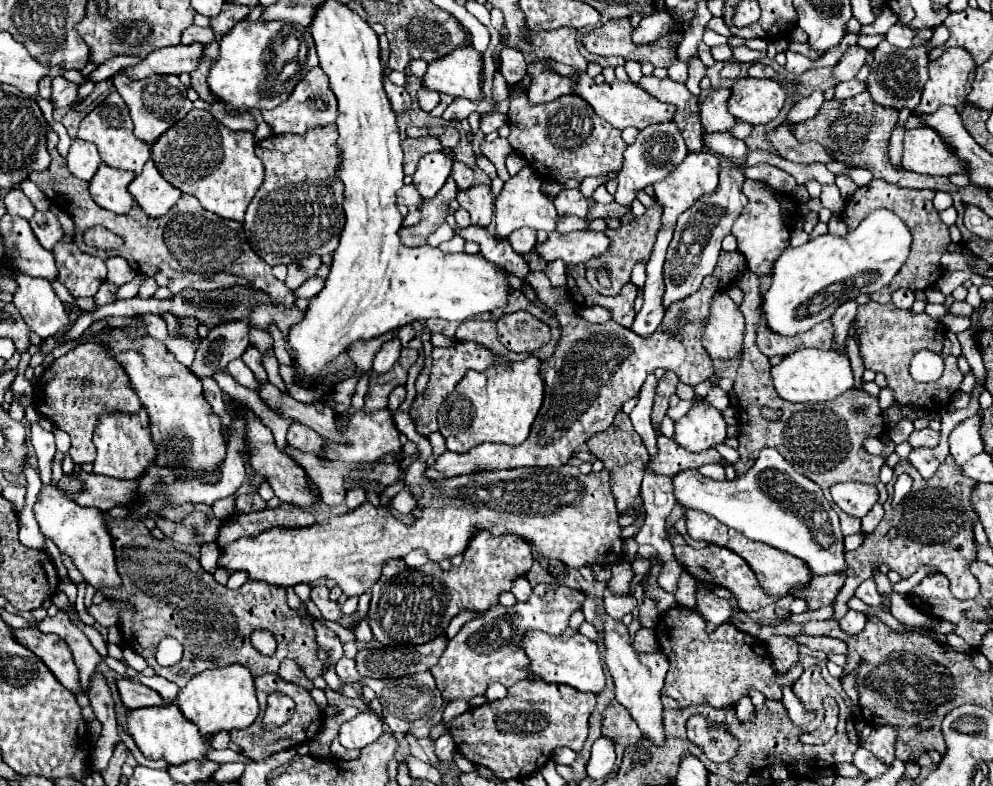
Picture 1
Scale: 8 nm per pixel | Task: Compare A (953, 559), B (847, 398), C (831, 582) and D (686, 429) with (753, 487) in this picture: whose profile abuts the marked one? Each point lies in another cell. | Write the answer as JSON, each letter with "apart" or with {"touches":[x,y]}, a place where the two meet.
{"A":{"touches":[845,562]},"B":{"touches":[789,464]},"C":{"touches":[828,574]},"D":"apart"}

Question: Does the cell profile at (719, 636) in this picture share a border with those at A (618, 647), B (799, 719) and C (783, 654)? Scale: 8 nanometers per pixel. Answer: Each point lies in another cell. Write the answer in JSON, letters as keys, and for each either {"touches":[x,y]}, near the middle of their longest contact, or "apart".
{"A":{"touches":[667,669]},"B":{"touches":[782,690]},"C":{"touches":[772,662]}}

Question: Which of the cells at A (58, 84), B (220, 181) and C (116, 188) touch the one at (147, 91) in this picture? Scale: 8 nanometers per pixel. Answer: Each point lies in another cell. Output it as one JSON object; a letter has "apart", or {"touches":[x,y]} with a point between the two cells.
{"A":"apart","B":{"touches":[171,126]},"C":"apart"}

